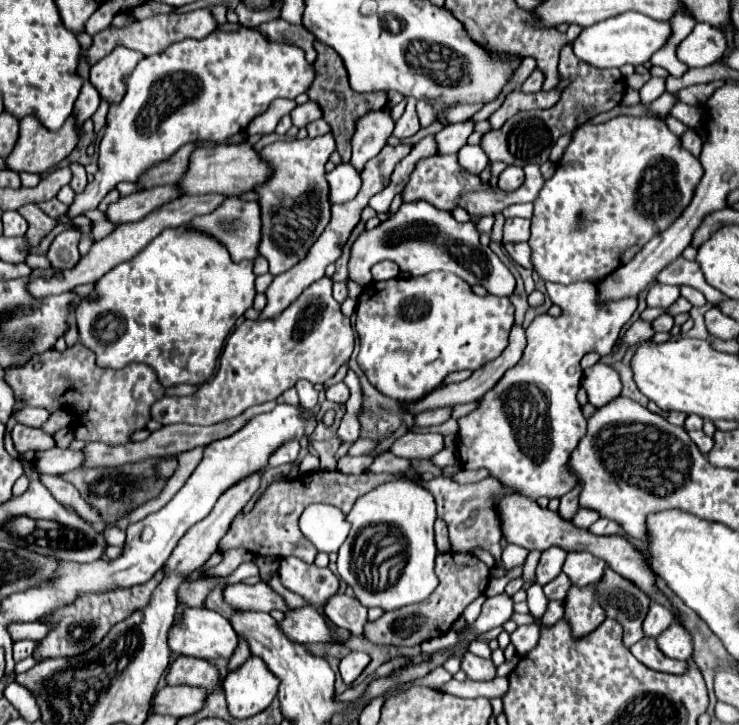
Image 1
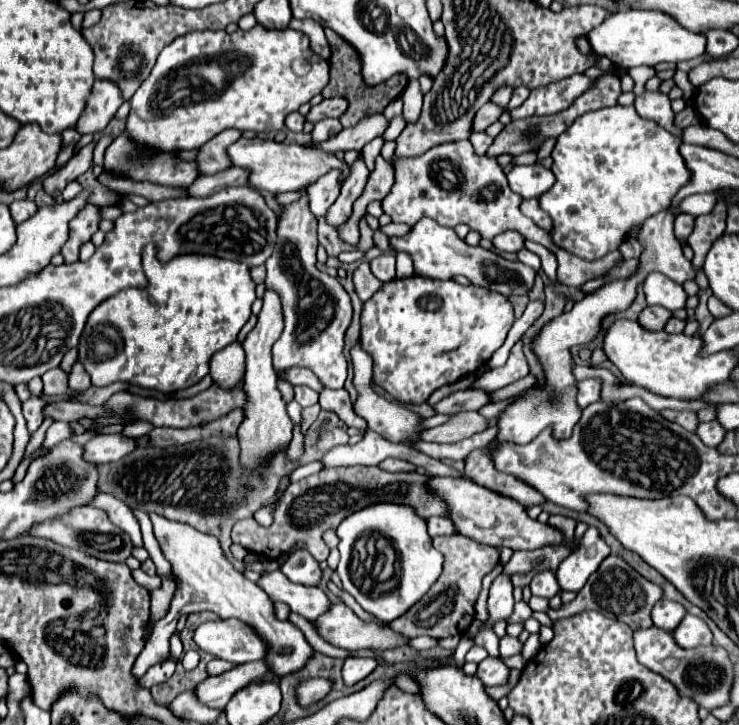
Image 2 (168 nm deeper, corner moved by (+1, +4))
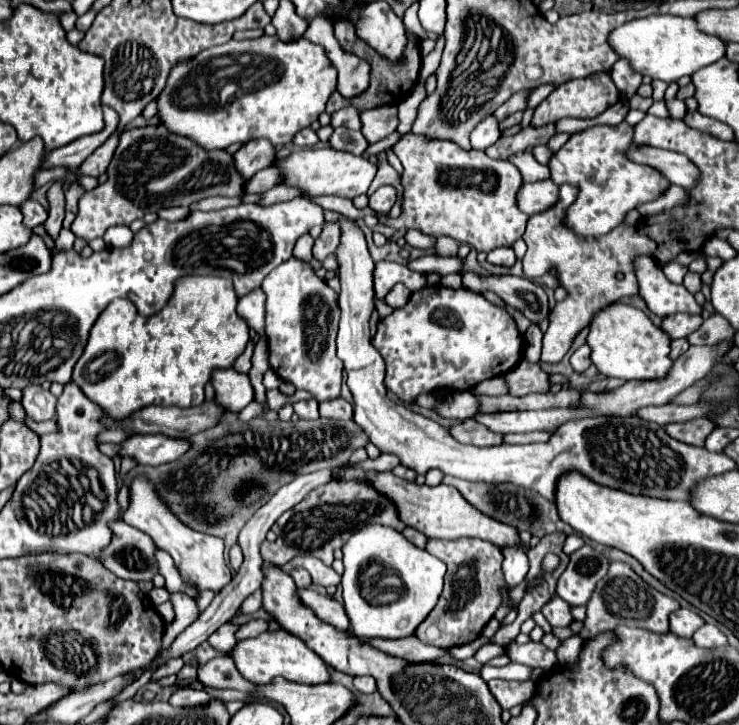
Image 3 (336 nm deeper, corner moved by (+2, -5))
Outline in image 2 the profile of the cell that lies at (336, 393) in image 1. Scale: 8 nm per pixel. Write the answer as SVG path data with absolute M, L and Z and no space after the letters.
M325 388L325 390L321 390L319 404L321 404L321 410L337 414L347 426L367 430L367 422L353 412L353 404L351 404L349 392L345 388L339 388L339 390L327 390Z

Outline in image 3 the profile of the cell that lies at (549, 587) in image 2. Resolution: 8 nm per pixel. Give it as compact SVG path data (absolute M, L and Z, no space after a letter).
M554 595L544 607L542 607L542 615L548 619L550 625L554 627L568 627L572 621L570 615L570 605L566 605L566 601L562 601L558 595Z

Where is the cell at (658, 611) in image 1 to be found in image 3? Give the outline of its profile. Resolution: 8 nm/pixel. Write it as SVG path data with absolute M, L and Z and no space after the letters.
M678 609L670 613L670 633L678 637L692 637L692 633L704 625L702 617L690 609Z

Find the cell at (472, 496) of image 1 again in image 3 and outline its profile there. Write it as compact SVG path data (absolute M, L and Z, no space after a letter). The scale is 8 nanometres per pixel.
M330 481L322 487L312 489L298 505L288 509L280 515L280 519L272 525L272 531L276 533L276 541L268 543L264 541L260 545L260 555L266 563L282 565L294 555L312 555L318 557L324 565L332 565L334 561L334 549L342 547L348 537L370 525L370 523L382 523L390 525L398 531L404 531L404 523L398 517L398 509L392 499L388 499L384 493L374 489L370 481Z

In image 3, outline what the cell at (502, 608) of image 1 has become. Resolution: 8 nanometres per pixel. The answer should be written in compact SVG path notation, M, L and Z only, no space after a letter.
M504 549L502 553L504 553L504 563L502 563L504 581L508 587L514 587L522 583L528 573L526 549Z

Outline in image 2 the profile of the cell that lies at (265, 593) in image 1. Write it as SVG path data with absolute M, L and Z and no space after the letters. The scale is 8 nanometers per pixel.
M275 570L267 576L261 576L257 582L273 602L285 602L293 612L301 614L307 620L317 620L327 608L331 608L331 600L319 586L303 586L287 580L281 570Z

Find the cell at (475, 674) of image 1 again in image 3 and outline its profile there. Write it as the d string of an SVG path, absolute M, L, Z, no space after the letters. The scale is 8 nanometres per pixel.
M492 679L488 681L488 687L502 709L510 709L514 705L522 705L528 701L534 693L534 681L504 681L504 679Z

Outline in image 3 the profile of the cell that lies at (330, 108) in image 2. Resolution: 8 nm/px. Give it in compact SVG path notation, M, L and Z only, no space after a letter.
M348 105L348 107L332 113L330 125L332 125L334 129L336 129L336 127L348 127L348 129L356 129L356 131L358 131L358 129L360 129L360 115L358 115L358 111L356 111L352 105Z

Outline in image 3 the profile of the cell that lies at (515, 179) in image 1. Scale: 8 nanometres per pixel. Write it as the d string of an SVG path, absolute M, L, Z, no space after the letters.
M550 179L534 181L534 183L522 183L518 189L518 209L526 215L540 213L556 203L558 197L558 185Z

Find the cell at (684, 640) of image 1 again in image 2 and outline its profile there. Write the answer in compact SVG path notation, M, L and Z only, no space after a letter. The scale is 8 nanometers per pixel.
M691 614L683 618L683 622L673 632L673 636L681 648L697 648L713 642L713 632L709 630L707 622Z

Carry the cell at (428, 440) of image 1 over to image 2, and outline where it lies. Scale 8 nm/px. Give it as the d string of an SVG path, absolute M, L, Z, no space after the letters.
M459 412L451 416L445 424L439 424L435 428L429 428L423 432L425 442L459 442L465 438L471 438L473 434L479 434L487 430L487 418L479 412Z

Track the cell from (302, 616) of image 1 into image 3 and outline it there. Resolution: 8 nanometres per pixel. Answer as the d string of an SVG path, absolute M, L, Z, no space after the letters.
M414 635L404 637L404 639L396 639L396 641L386 641L386 639L364 639L358 637L358 641L370 643L374 649L380 649L388 655L400 657L408 663L426 663L426 661L434 661L438 657L444 657L448 651L446 649L438 649L432 645L426 645L422 641L418 641Z

